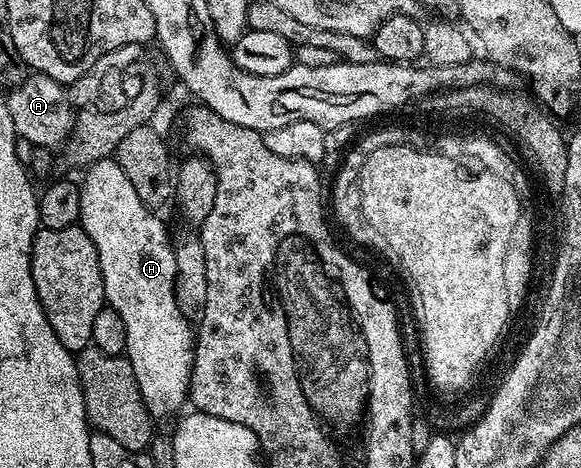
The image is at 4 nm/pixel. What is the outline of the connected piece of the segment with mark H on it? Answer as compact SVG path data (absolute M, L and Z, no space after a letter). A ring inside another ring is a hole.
M115 158L100 159L98 162L91 164L83 172L84 179L79 180L80 196L82 197L82 209L80 210L79 226L83 227L84 232L90 237L90 241L94 241L94 249L98 249L98 265L102 269L102 281L104 282L104 298L107 306L114 309L114 313L118 313L118 317L122 317L122 325L126 325L126 345L124 350L126 358L130 361L130 365L134 369L134 377L138 377L138 385L140 392L144 398L144 404L148 406L148 411L152 414L153 420L160 421L167 415L172 415L179 409L183 403L189 402L188 398L188 382L192 376L192 357L194 354L194 327L190 324L189 316L184 315L182 309L179 308L178 301L175 300L175 253L173 244L168 244L168 231L164 228L164 223L159 219L157 212L153 208L147 207L142 201L142 197L138 197L138 192L134 189L134 185L130 185L130 180L126 178L126 173L122 173L122 165L118 165Z

